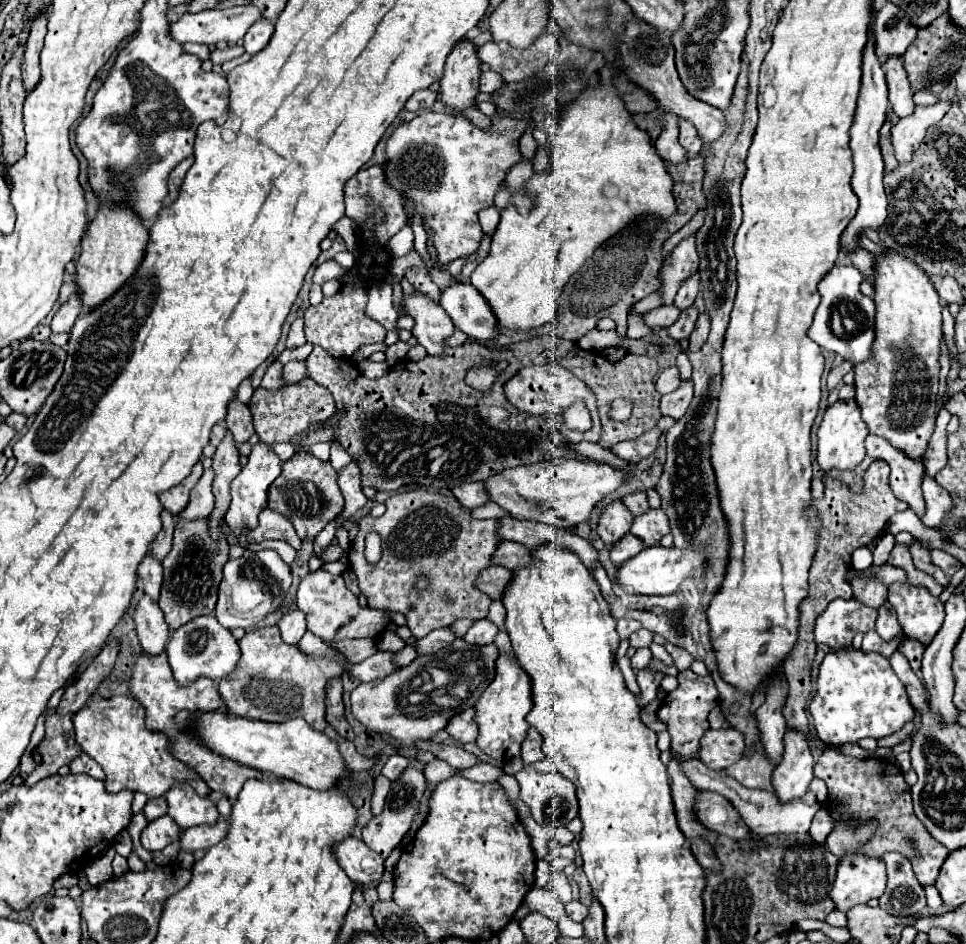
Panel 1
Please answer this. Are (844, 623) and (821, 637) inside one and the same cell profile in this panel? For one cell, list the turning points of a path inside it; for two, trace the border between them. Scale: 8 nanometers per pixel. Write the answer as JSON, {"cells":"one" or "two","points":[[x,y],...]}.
{"cells":"one","points":[[833,630]]}

